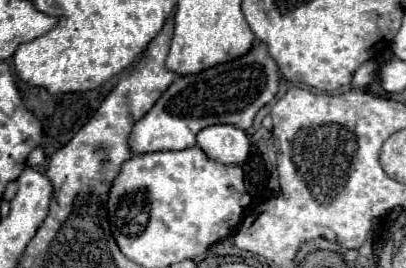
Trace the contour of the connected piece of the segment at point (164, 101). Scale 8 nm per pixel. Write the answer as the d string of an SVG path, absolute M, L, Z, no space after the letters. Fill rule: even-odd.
M256 43L244 57L216 65L198 75L176 77L174 83L162 93L156 105L140 117L132 133L128 135L128 145L132 153L152 153L152 151L180 151L194 145L198 129L206 125L232 123L240 129L252 125L254 115L274 99L278 91L280 71L276 61L268 55L264 43Z

